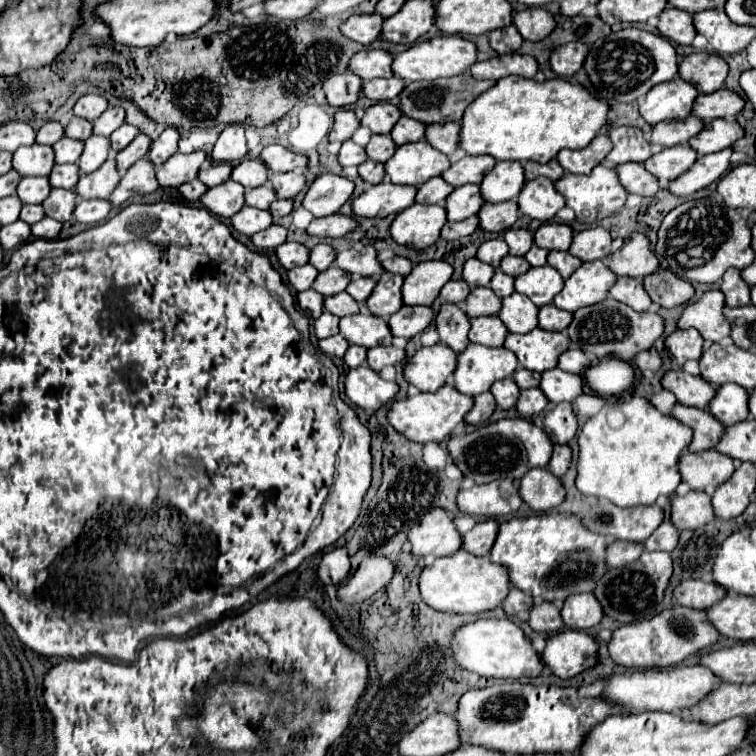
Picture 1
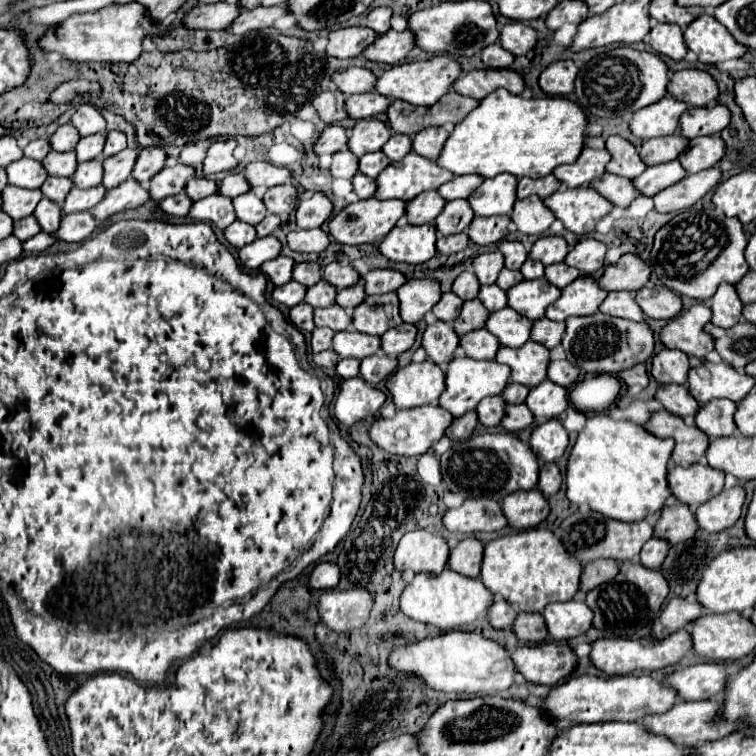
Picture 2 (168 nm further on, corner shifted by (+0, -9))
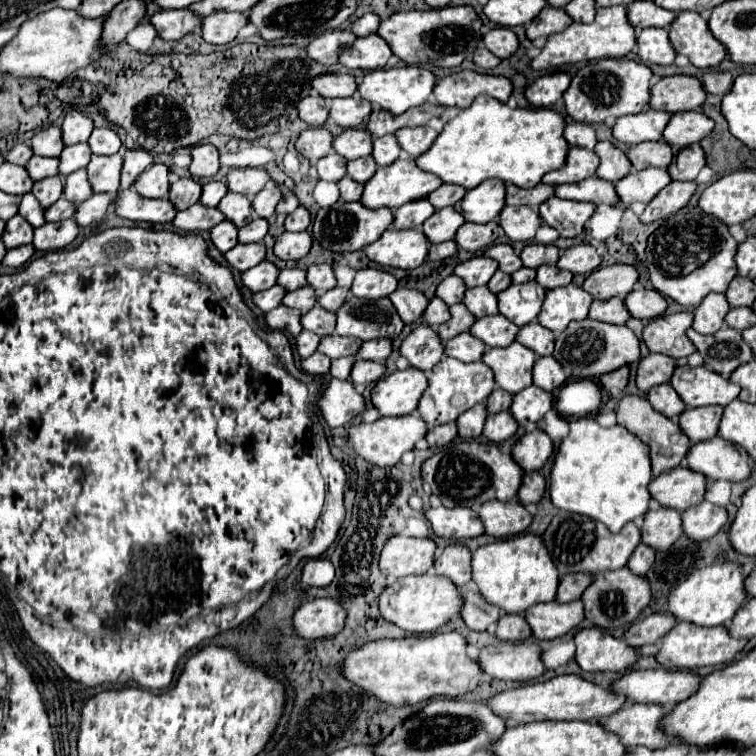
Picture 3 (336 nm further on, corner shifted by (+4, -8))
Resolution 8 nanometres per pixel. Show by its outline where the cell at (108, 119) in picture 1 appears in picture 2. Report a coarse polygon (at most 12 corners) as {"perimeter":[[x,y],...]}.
{"perimeter":[[104,134],[80,138],[76,144],[78,162],[100,158]]}

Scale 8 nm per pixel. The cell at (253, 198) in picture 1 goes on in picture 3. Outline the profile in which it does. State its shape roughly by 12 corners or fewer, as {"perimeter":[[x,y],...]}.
{"perimeter":[[228,193],[218,209],[236,227],[252,221],[252,203]]}

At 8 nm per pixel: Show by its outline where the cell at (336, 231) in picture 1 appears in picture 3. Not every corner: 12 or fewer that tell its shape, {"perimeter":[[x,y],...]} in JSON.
{"perimeter":[[284,231],[274,245],[280,259],[302,259],[312,247],[308,231]]}

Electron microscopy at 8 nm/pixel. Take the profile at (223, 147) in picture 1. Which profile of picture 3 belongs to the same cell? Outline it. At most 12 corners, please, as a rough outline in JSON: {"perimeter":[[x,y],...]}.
{"perimeter":[[204,143],[192,149],[192,177],[214,177],[220,153]]}

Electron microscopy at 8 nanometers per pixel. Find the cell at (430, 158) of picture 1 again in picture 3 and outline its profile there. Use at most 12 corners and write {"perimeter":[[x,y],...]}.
{"perimeter":[[414,159],[378,167],[366,183],[368,209],[428,197],[442,181]]}

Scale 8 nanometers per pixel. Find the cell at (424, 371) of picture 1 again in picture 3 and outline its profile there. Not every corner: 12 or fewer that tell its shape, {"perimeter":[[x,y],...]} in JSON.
{"perimeter":[[424,371],[382,377],[372,403],[384,417],[408,415],[424,389]]}

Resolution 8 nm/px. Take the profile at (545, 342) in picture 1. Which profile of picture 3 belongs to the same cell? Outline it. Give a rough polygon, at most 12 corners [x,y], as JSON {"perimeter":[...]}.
{"perimeter":[[518,341],[482,361],[512,395],[532,385],[536,353]]}

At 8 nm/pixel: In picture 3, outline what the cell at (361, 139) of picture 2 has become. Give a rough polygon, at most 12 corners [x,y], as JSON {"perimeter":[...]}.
{"perimeter":[[344,129],[334,149],[348,161],[372,153],[368,129]]}

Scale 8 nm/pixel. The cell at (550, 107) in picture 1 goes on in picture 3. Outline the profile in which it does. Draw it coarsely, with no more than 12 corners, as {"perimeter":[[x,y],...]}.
{"perimeter":[[480,95],[416,159],[466,189],[532,189],[570,149],[556,109]]}

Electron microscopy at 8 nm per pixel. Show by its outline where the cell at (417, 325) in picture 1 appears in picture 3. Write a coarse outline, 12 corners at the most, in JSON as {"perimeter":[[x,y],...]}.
{"perimeter":[[366,341],[360,357],[370,361],[386,361],[392,353],[392,341]]}

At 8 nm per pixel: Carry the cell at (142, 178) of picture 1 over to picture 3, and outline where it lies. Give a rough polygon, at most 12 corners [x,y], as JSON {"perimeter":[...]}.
{"perimeter":[[94,193],[74,215],[86,227],[106,215],[114,195]]}

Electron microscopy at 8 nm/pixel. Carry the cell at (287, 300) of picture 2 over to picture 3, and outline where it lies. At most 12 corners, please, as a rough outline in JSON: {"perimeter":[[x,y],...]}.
{"perimeter":[[278,285],[254,293],[256,303],[264,313],[282,303],[286,289]]}

